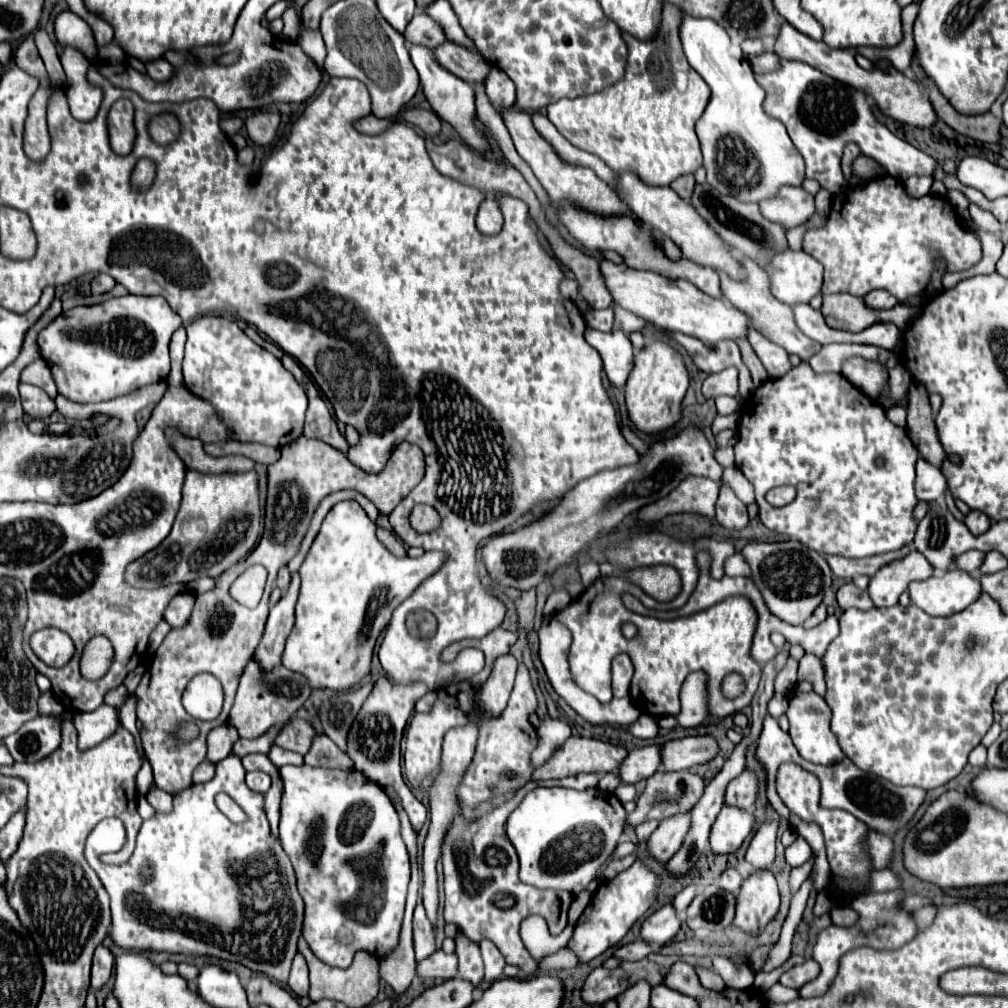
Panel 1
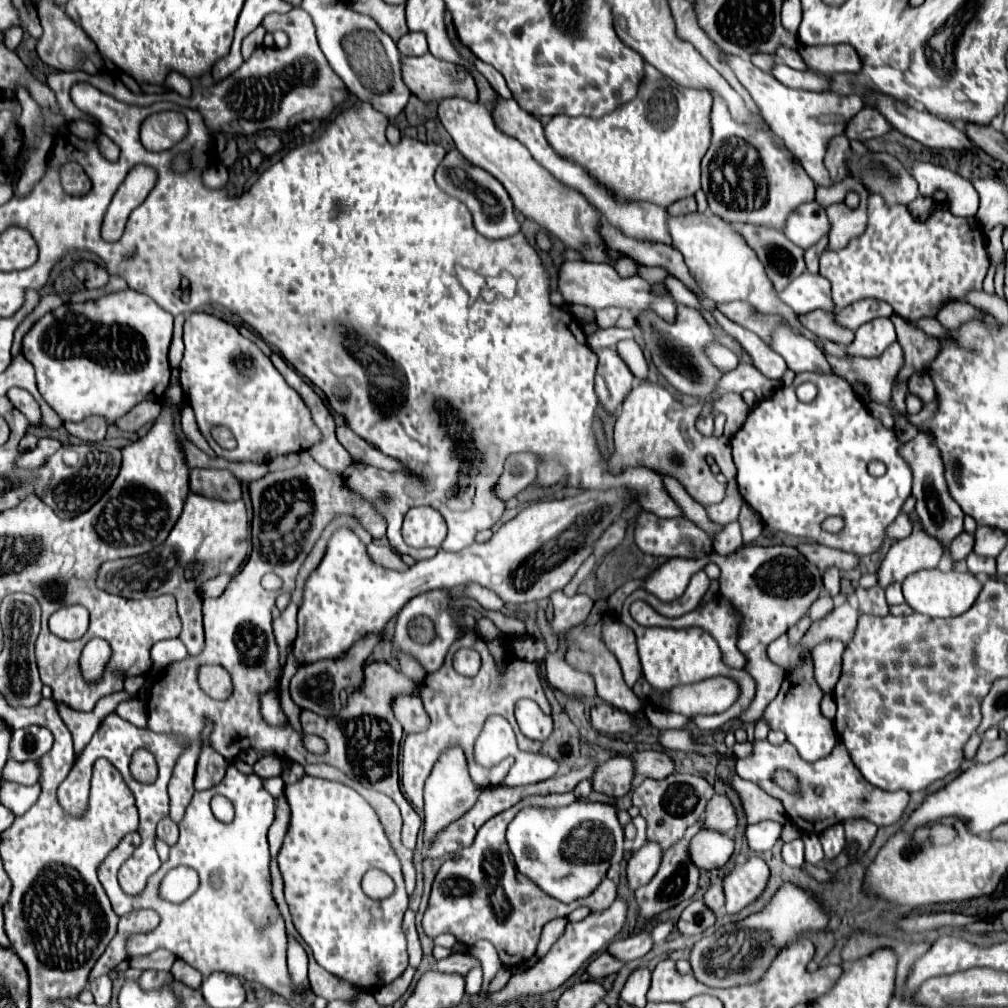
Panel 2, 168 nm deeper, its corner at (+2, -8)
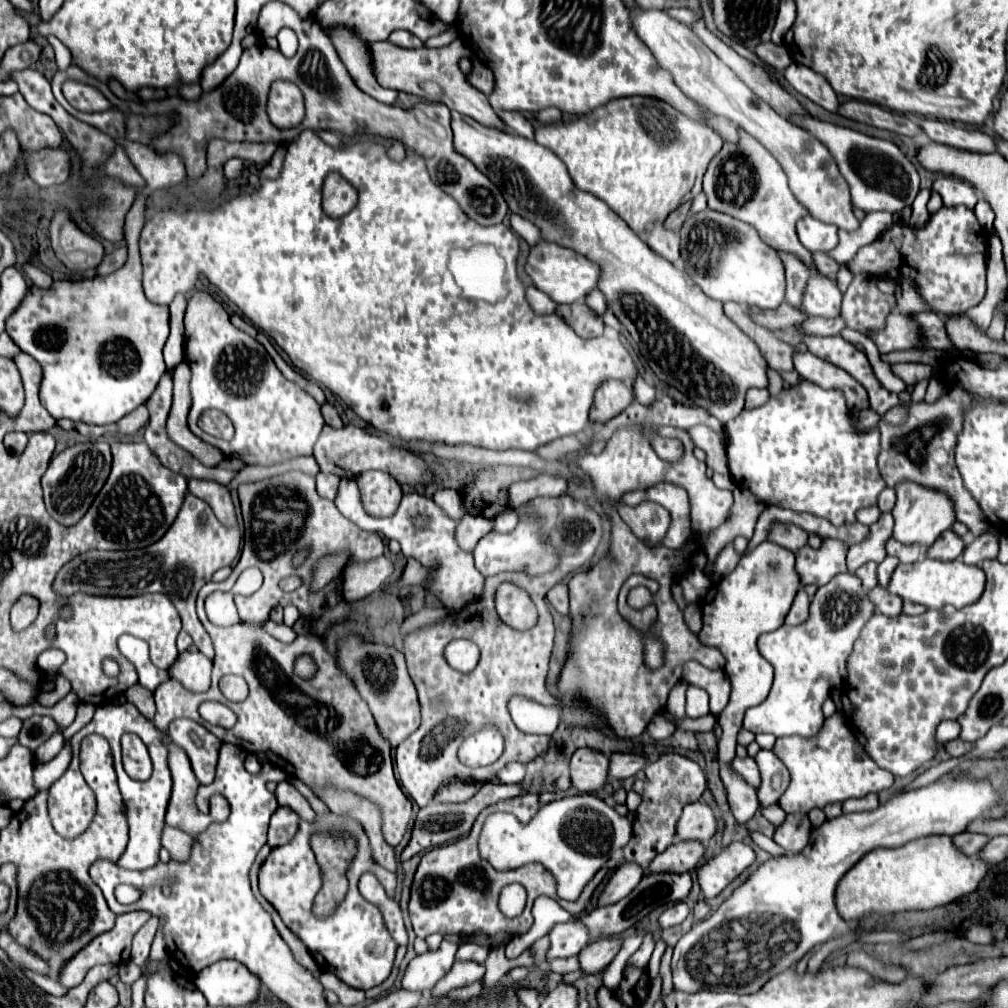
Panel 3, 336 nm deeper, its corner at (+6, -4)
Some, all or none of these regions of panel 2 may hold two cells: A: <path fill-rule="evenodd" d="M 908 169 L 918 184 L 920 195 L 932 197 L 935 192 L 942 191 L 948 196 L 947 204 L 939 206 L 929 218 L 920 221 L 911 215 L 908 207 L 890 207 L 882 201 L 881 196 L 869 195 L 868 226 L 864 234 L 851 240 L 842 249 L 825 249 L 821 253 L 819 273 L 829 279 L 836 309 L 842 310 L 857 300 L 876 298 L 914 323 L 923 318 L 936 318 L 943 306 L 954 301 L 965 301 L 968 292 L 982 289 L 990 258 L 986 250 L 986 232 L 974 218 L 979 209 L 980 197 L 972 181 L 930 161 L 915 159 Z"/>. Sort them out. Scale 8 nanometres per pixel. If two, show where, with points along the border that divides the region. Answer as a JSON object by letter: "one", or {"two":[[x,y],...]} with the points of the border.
{"A":{"two":[[946,205],[955,215],[973,217]]}}

